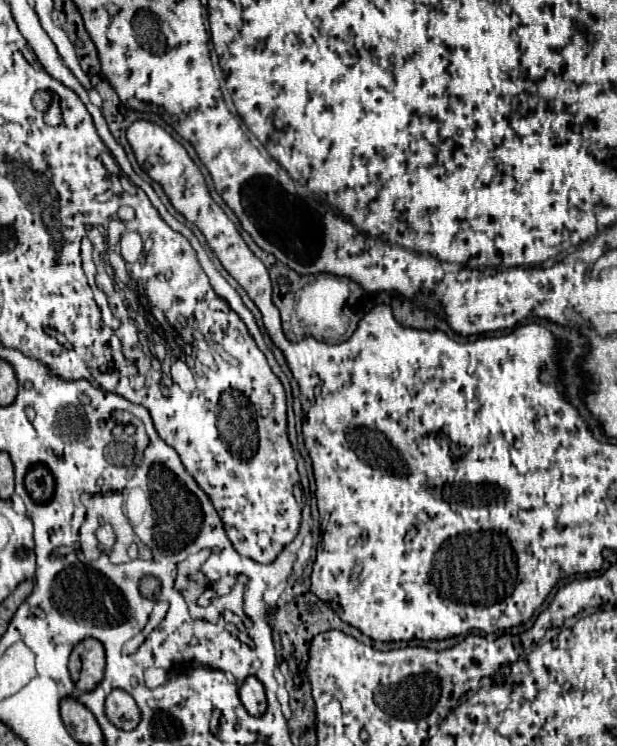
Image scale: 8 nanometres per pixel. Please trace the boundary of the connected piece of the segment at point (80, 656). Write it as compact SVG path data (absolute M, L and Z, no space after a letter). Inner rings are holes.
M82 640L70 654L70 676L78 692L94 690L104 678L104 648L98 640Z

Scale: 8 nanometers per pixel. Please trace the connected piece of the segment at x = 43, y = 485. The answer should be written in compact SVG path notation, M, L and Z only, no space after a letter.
M34 466L26 474L26 490L34 502L46 504L54 496L54 478L46 466Z

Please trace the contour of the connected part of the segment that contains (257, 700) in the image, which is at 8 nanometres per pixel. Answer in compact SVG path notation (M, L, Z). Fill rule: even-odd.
M248 676L244 680L244 684L240 686L240 700L242 700L244 708L248 710L248 714L252 714L252 716L262 716L268 708L264 686L260 684L260 680L256 676Z

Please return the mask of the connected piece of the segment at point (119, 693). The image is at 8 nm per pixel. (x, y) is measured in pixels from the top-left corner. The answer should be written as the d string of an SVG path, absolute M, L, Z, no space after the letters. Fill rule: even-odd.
M112 690L108 694L106 716L120 730L134 730L142 718L136 700L124 690Z

